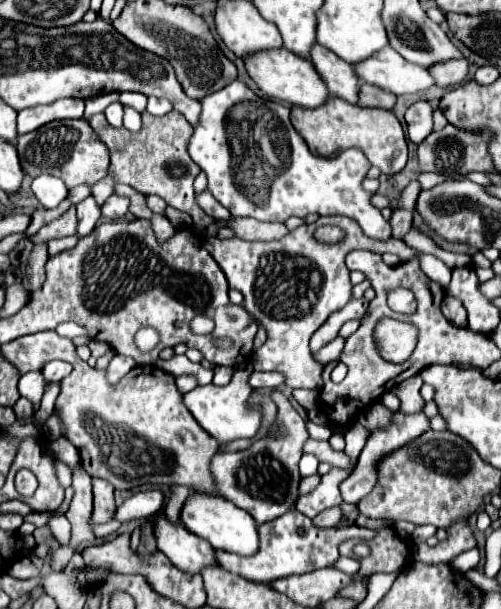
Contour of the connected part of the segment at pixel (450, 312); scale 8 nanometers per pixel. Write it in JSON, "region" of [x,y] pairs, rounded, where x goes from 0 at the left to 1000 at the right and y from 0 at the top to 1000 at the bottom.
{"region":[[[890,483],[886,486],[886,496],[882,496],[882,516],[894,522],[894,529],[902,529],[906,535],[930,535],[930,522],[934,522],[934,512],[926,509],[926,499],[914,493],[914,489],[902,489],[902,483]]]}

